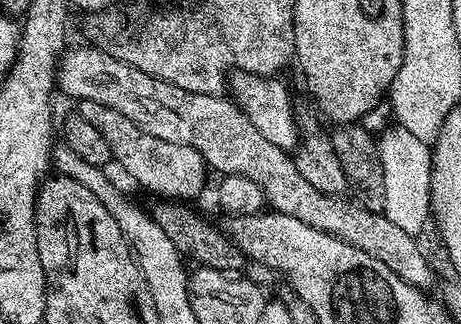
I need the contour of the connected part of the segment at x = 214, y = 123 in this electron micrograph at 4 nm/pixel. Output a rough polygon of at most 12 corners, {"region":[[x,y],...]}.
{"region":[[68,47],[60,93],[110,108],[274,211],[434,282],[420,241],[301,178],[226,95],[181,90],[100,48]]}

